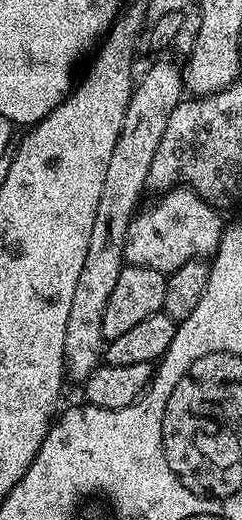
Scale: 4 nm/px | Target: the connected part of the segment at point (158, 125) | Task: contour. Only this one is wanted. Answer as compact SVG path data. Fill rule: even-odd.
M168 60L152 65L143 77L141 75L130 96L124 126L121 127L120 138L116 140L111 161L108 162L103 193L96 206L91 238L88 238L88 258L84 258L84 270L80 270L80 282L76 282L76 295L72 298L72 311L68 313L68 326L64 334L64 372L69 379L71 376L78 382L85 382L103 359L104 306L108 306L116 278L120 278L124 267L128 226L137 213L142 192L146 190L152 158L159 149L172 112L181 103L183 96L181 67Z

